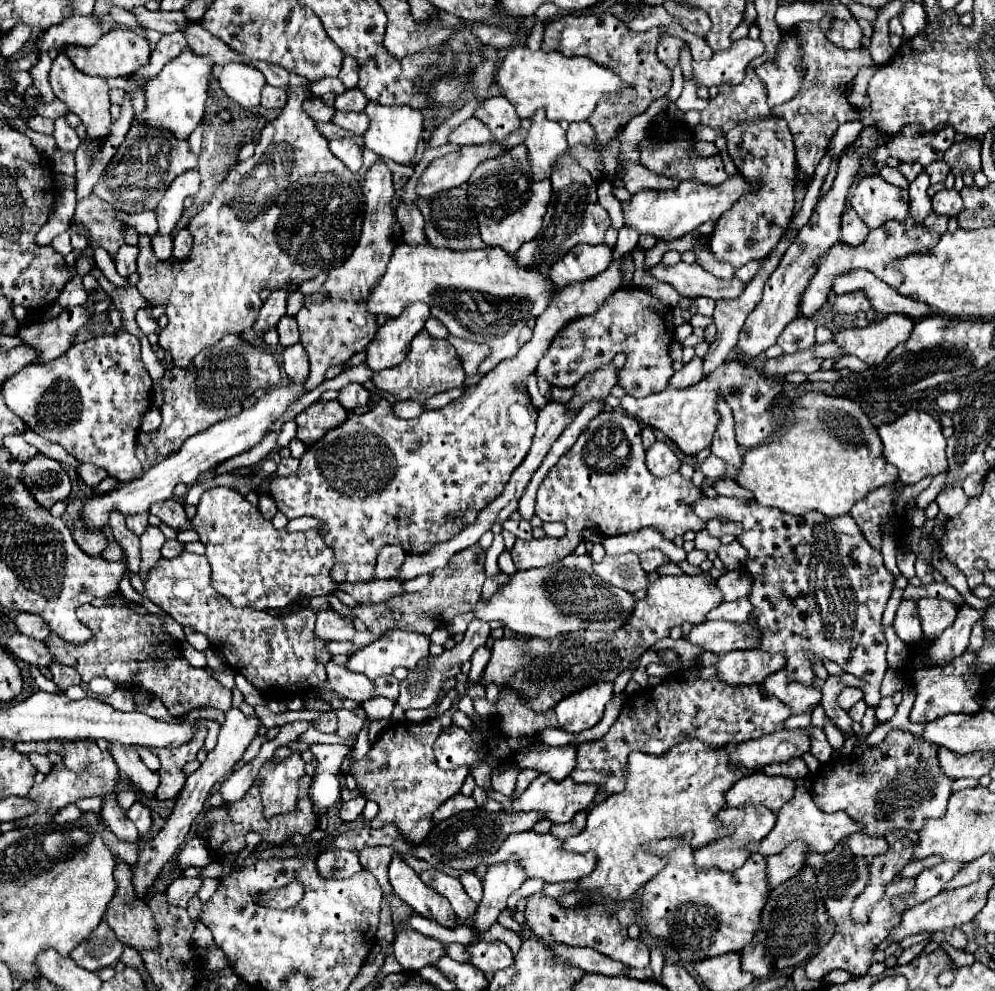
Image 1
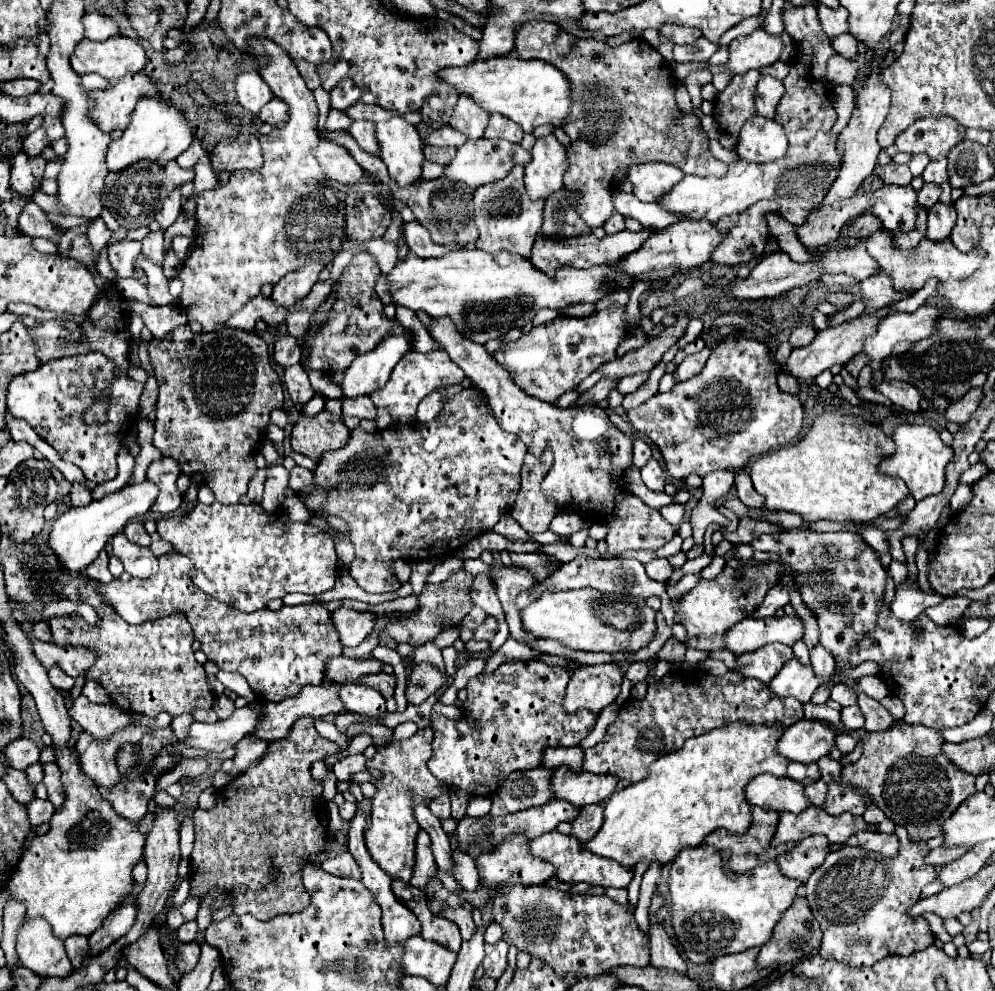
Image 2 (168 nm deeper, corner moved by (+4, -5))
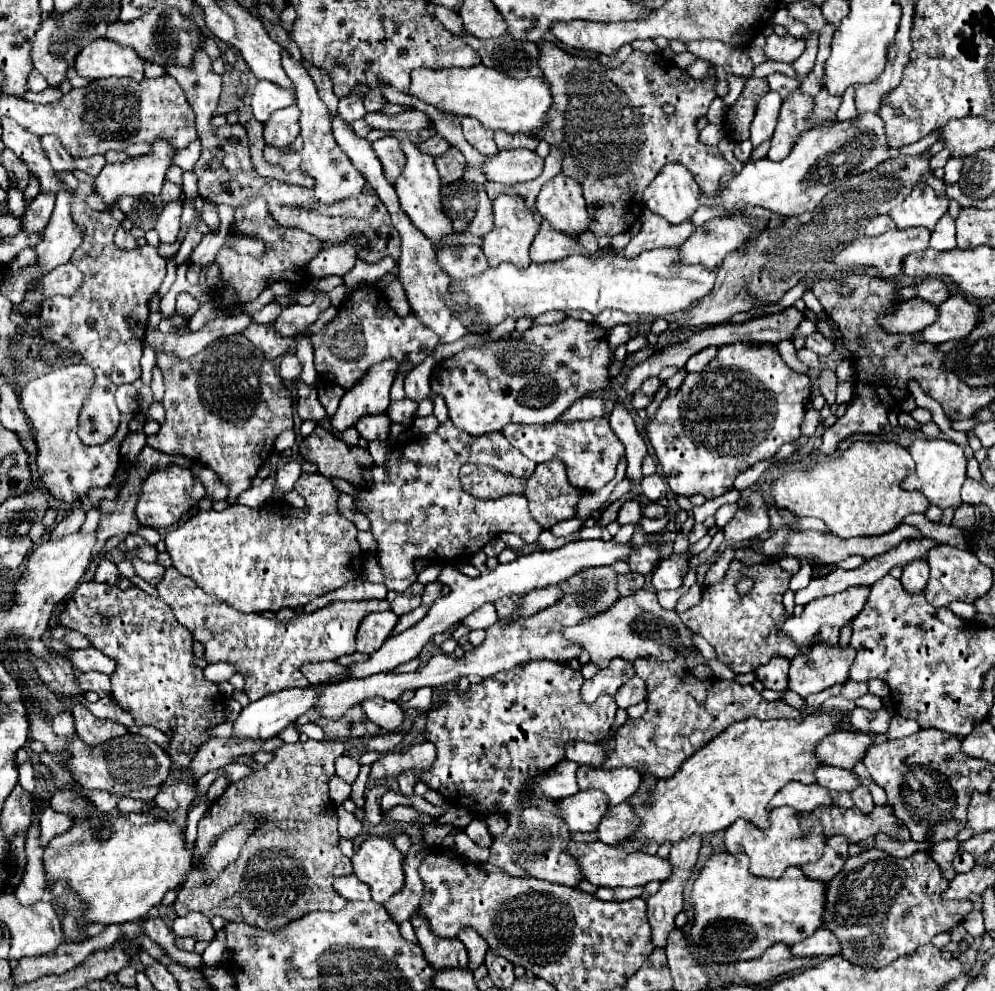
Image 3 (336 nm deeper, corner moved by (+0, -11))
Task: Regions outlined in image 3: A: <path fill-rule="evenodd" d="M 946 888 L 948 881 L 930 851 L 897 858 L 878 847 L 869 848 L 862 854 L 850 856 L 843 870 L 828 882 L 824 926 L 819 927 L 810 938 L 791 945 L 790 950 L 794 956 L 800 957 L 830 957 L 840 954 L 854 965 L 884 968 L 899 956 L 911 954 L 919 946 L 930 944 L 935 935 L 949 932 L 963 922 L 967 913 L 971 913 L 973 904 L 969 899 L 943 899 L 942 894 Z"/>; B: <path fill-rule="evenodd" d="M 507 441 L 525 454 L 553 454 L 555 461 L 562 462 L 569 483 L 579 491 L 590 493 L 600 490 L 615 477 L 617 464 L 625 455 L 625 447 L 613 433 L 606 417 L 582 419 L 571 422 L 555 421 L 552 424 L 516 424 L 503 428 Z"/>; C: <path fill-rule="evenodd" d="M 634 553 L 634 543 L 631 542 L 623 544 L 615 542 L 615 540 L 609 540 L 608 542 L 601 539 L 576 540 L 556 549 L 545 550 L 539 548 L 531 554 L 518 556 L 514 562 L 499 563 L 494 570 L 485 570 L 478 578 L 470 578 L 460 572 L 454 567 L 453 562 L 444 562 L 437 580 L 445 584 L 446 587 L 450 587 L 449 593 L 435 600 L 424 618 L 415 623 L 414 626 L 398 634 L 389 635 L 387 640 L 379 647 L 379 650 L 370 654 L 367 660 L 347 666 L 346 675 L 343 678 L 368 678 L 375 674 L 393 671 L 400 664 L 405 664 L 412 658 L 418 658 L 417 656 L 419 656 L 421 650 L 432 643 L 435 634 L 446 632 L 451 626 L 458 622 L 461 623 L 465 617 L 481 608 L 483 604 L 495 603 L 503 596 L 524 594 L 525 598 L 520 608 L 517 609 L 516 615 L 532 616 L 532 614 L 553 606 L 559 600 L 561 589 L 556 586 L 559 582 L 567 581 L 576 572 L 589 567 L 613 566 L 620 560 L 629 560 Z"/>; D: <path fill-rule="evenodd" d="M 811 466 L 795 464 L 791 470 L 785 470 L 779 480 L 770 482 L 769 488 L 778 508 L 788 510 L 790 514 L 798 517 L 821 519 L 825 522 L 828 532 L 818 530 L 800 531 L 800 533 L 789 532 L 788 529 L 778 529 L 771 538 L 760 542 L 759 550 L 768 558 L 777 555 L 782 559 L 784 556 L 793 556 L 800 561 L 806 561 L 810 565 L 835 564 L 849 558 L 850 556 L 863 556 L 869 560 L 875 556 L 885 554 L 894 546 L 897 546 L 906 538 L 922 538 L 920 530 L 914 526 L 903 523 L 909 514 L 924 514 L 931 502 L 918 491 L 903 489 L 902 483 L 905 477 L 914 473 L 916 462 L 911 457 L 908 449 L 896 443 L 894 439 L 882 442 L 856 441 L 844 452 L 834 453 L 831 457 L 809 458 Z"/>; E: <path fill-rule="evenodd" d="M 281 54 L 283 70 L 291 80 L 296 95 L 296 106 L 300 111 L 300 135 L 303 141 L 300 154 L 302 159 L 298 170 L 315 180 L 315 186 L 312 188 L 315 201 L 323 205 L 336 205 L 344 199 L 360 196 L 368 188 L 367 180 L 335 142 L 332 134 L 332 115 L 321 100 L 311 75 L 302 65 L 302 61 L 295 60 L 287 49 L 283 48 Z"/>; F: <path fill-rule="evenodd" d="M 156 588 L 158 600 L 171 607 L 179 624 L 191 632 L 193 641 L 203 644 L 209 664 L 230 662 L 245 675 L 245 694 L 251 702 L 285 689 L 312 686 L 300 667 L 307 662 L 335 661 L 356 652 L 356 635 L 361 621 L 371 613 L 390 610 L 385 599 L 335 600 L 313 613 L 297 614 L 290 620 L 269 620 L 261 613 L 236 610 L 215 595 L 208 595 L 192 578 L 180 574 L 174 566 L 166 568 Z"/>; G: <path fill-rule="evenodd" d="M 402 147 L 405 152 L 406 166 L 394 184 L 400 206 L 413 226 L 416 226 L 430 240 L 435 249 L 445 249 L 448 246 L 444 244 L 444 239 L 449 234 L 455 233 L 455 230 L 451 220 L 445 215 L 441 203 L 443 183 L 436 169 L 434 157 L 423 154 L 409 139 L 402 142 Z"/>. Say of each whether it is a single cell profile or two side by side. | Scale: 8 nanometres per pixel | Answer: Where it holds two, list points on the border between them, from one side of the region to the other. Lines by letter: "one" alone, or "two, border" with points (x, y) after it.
A: two, border (824, 924), (837, 938), (841, 947), (840, 953)
B: one
C: two, border (555, 585), (531, 589), (525, 595)
D: two, border (902, 523), (890, 531), (879, 535), (851, 536), (846, 538), (834, 535), (829, 530)
E: one
F: one
G: one

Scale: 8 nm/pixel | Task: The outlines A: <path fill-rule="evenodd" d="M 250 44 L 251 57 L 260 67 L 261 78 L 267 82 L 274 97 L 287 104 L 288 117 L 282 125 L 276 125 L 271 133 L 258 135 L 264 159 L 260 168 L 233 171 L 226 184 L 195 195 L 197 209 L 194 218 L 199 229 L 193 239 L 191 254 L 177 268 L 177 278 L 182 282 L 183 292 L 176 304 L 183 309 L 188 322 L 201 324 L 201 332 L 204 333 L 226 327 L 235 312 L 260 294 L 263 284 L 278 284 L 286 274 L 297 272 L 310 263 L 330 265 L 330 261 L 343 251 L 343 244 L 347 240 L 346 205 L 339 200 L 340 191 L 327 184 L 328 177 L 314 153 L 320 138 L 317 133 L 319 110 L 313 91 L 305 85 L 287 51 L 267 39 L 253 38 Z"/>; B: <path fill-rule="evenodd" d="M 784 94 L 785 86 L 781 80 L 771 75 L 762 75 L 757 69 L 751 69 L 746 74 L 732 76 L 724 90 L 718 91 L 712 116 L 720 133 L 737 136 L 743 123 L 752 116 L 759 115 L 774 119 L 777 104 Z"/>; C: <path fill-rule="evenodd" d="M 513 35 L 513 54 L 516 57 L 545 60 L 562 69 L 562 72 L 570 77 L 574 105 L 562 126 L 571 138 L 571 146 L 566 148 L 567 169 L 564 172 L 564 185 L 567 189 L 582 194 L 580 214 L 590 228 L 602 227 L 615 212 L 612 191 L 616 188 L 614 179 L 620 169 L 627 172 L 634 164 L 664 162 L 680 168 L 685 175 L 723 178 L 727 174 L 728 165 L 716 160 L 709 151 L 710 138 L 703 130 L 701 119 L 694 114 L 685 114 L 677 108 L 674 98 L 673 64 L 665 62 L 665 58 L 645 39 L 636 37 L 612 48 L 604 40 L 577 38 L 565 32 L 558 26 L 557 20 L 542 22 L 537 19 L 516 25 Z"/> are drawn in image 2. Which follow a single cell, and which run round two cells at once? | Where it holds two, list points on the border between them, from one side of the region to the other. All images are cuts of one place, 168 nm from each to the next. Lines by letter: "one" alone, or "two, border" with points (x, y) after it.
A: one
B: two, border (762, 75), (755, 86), (754, 106), (756, 114)
C: one

